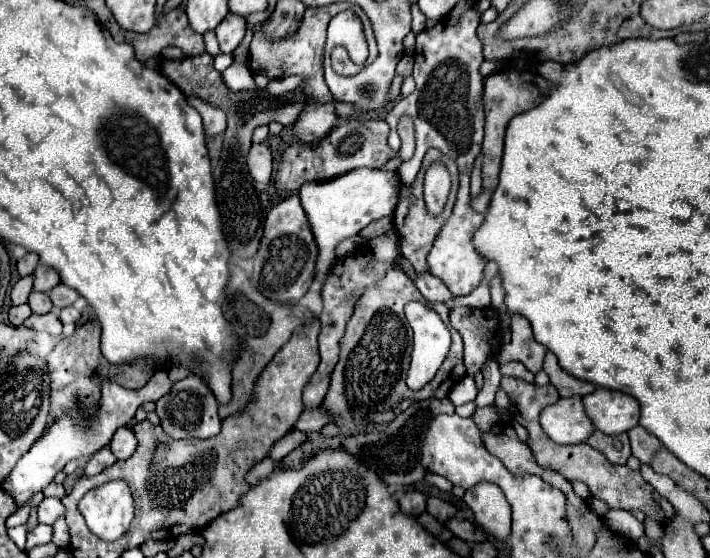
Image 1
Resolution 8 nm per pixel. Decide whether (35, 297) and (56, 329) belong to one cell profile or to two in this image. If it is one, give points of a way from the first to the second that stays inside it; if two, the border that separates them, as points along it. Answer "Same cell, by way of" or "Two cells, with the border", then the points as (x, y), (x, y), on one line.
Two cells, with the border (32, 313), (42, 315), (48, 314), (48, 312), (54, 310)

